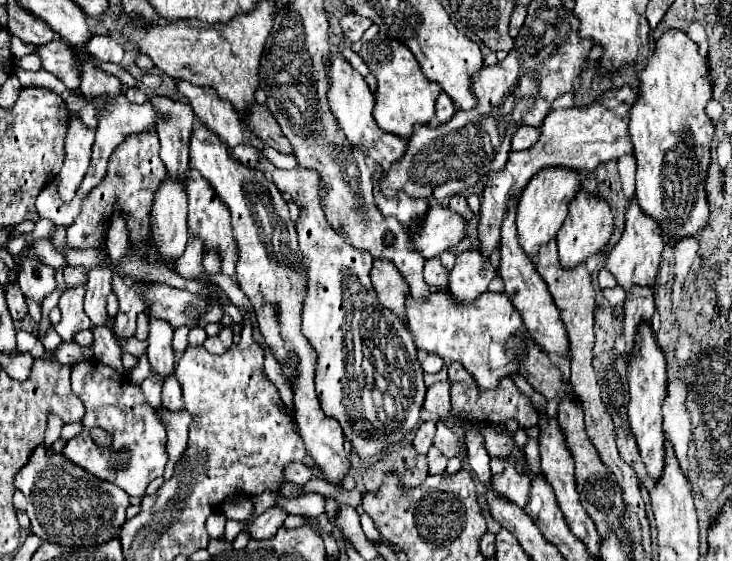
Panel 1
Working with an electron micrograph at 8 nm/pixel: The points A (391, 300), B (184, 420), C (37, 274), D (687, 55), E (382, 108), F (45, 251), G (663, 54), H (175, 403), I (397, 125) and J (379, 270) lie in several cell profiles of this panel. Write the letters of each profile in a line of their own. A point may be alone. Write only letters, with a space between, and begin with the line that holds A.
A J
B
C
D G
E I
F
H

